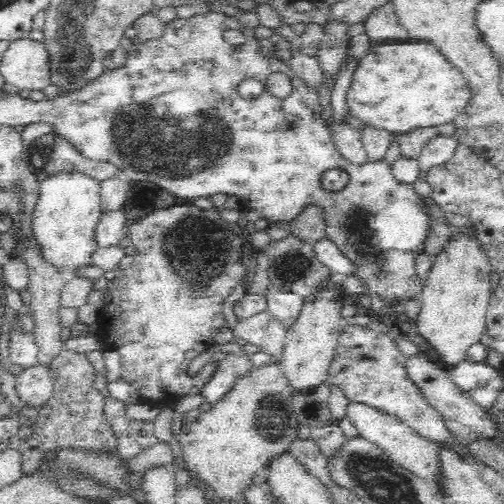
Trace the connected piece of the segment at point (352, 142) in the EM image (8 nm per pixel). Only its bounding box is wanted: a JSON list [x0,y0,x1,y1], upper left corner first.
[328,118,369,166]

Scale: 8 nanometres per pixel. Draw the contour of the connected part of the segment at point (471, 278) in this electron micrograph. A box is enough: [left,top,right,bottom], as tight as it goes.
[414,232,492,372]

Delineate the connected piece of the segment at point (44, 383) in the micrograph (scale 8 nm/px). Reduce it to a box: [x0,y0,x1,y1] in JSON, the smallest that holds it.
[16,364,54,410]

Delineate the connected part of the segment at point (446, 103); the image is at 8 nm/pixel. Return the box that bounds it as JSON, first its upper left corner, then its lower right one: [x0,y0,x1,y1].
[346,44,468,135]

